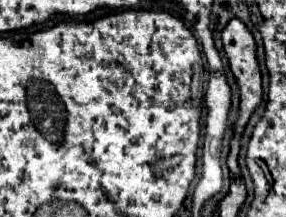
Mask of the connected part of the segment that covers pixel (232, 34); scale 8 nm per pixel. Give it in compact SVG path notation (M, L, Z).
M231 19L227 23L227 27L223 29L221 33L223 37L223 49L229 57L229 65L231 65L231 71L233 75L237 77L237 83L239 83L239 89L241 89L241 113L239 113L239 119L235 123L235 135L233 135L230 143L230 151L227 157L227 165L231 169L231 175L239 175L240 167L238 163L238 157L240 153L240 144L243 132L245 131L245 125L249 123L249 117L253 115L255 107L261 103L263 99L263 89L261 89L261 69L259 69L259 63L257 63L257 45L255 45L255 39L251 35L251 31L247 29L247 25L241 21L241 19Z

